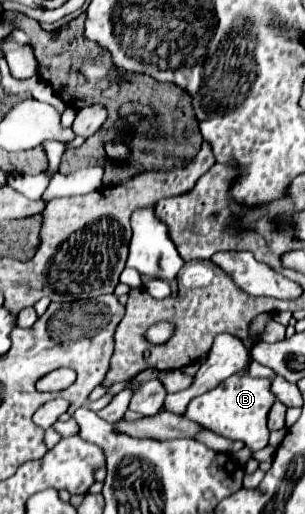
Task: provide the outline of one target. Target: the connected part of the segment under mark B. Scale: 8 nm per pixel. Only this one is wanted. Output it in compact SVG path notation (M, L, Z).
M232 376L214 390L208 390L190 400L184 418L202 424L204 428L226 436L230 440L242 440L250 450L260 450L268 444L268 412L276 396L272 394L272 380L252 376Z

